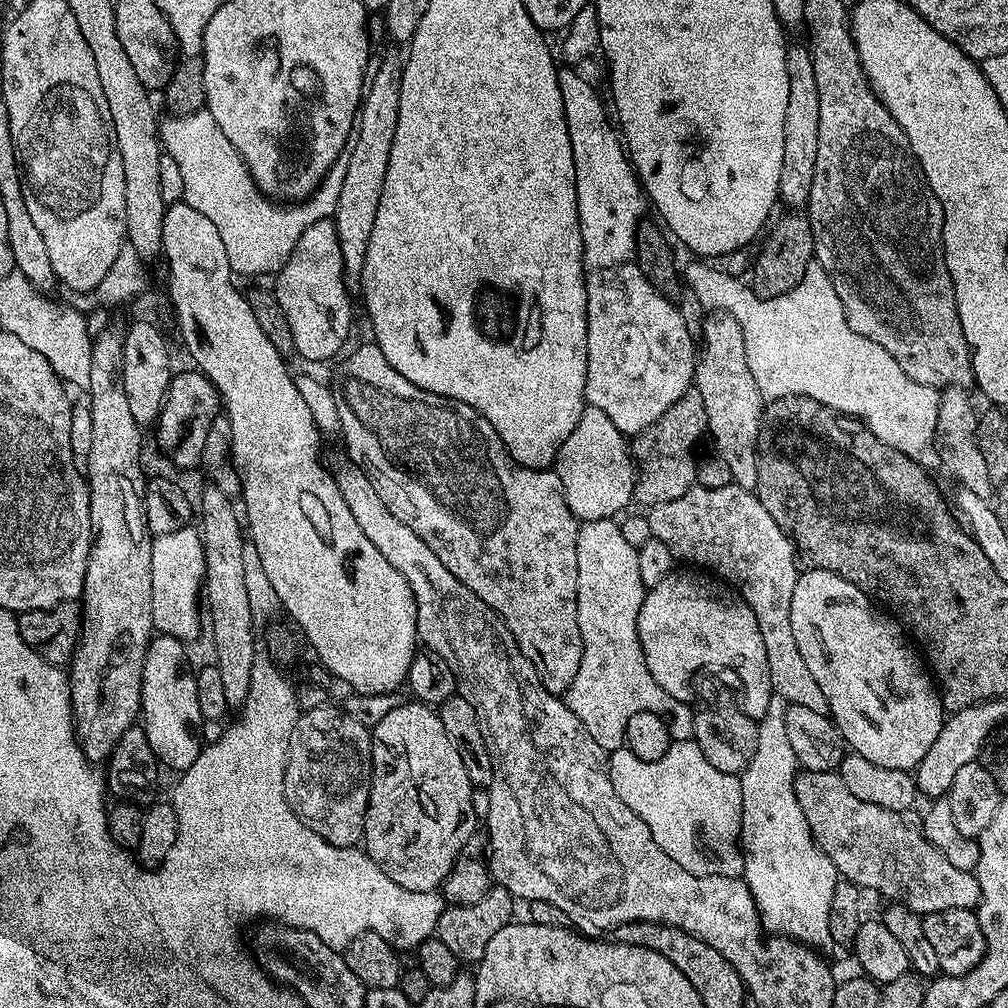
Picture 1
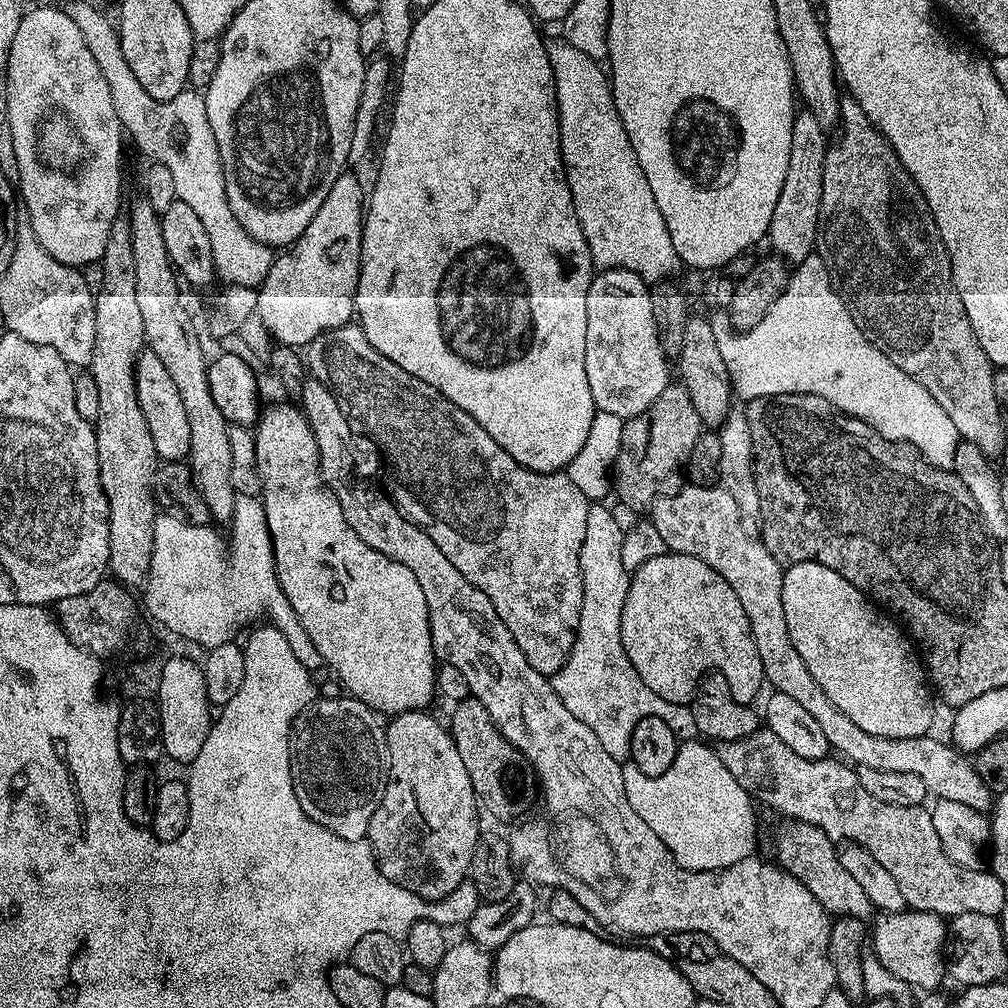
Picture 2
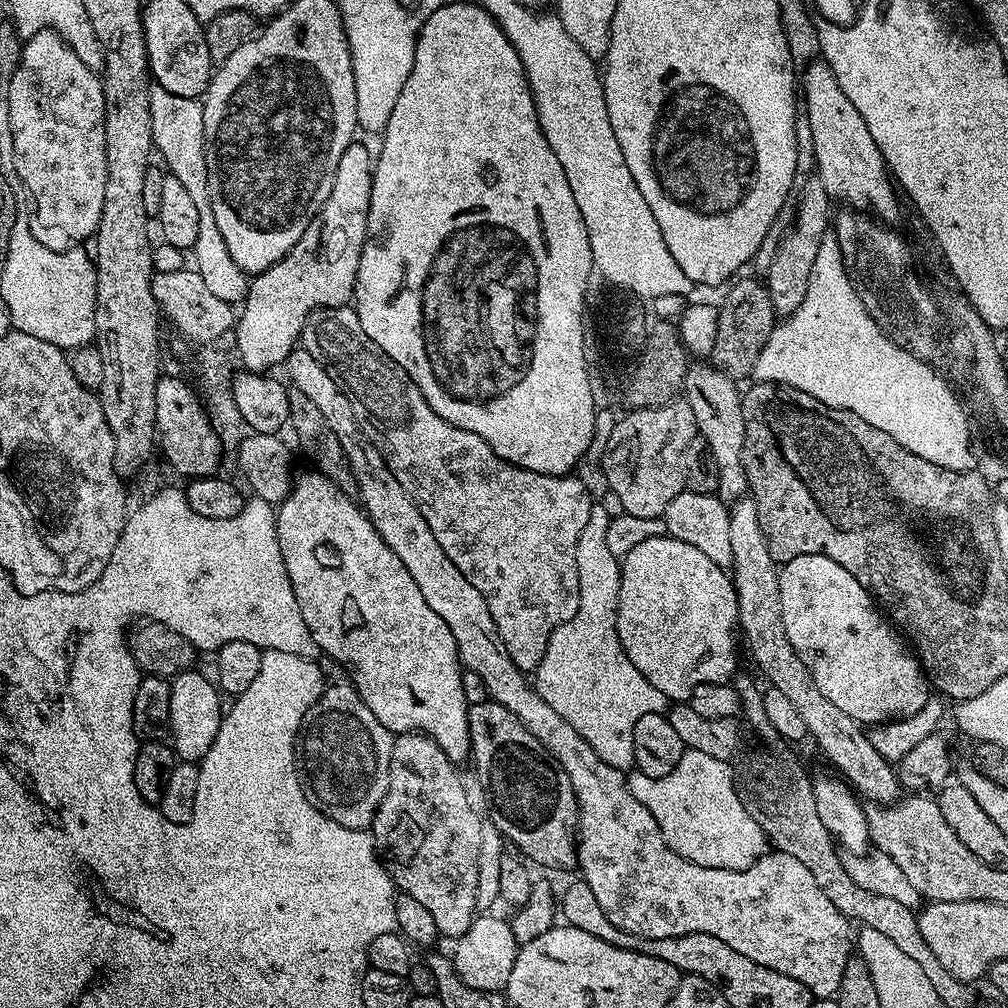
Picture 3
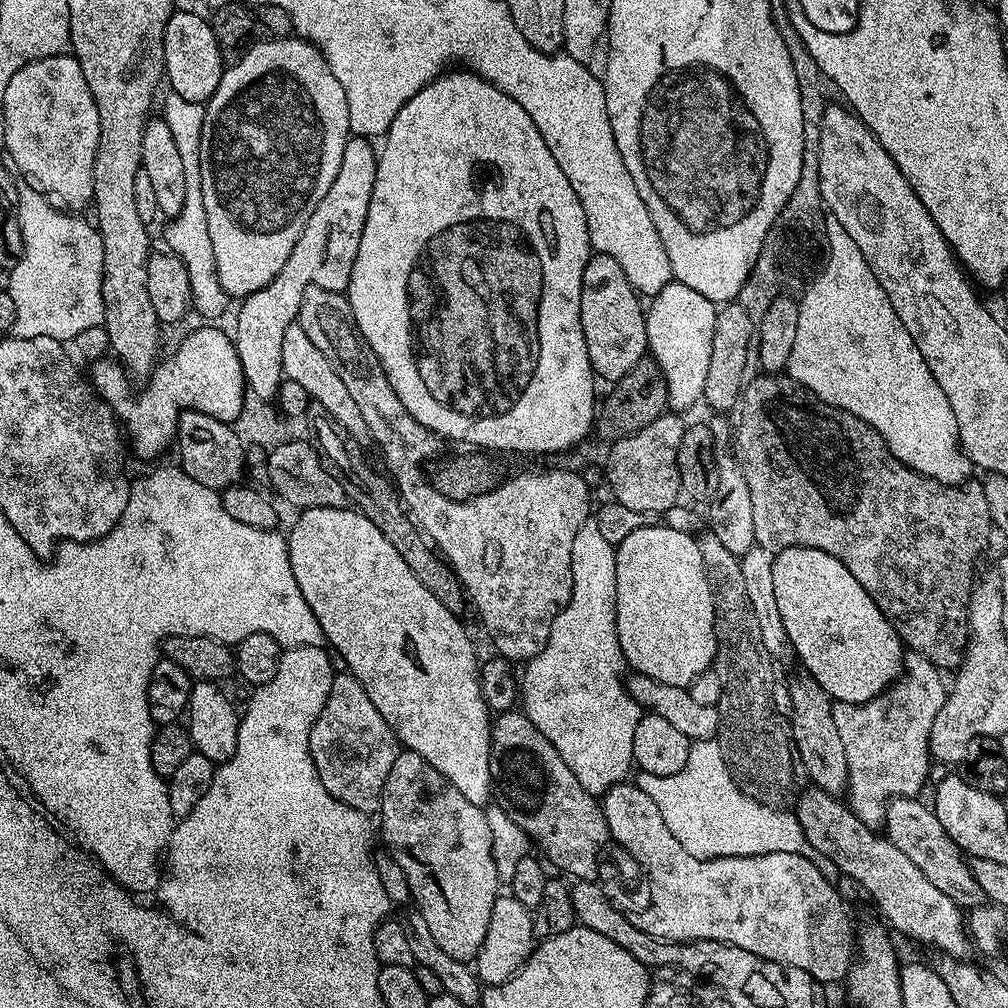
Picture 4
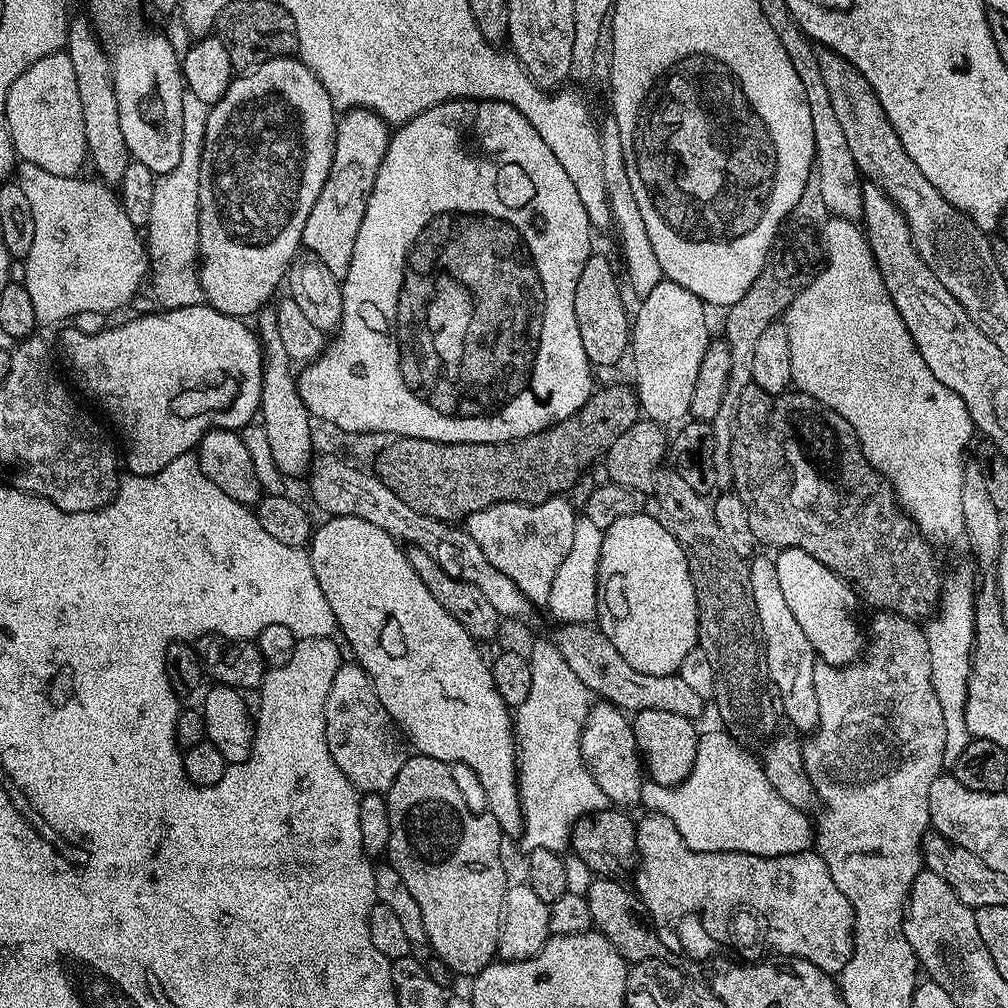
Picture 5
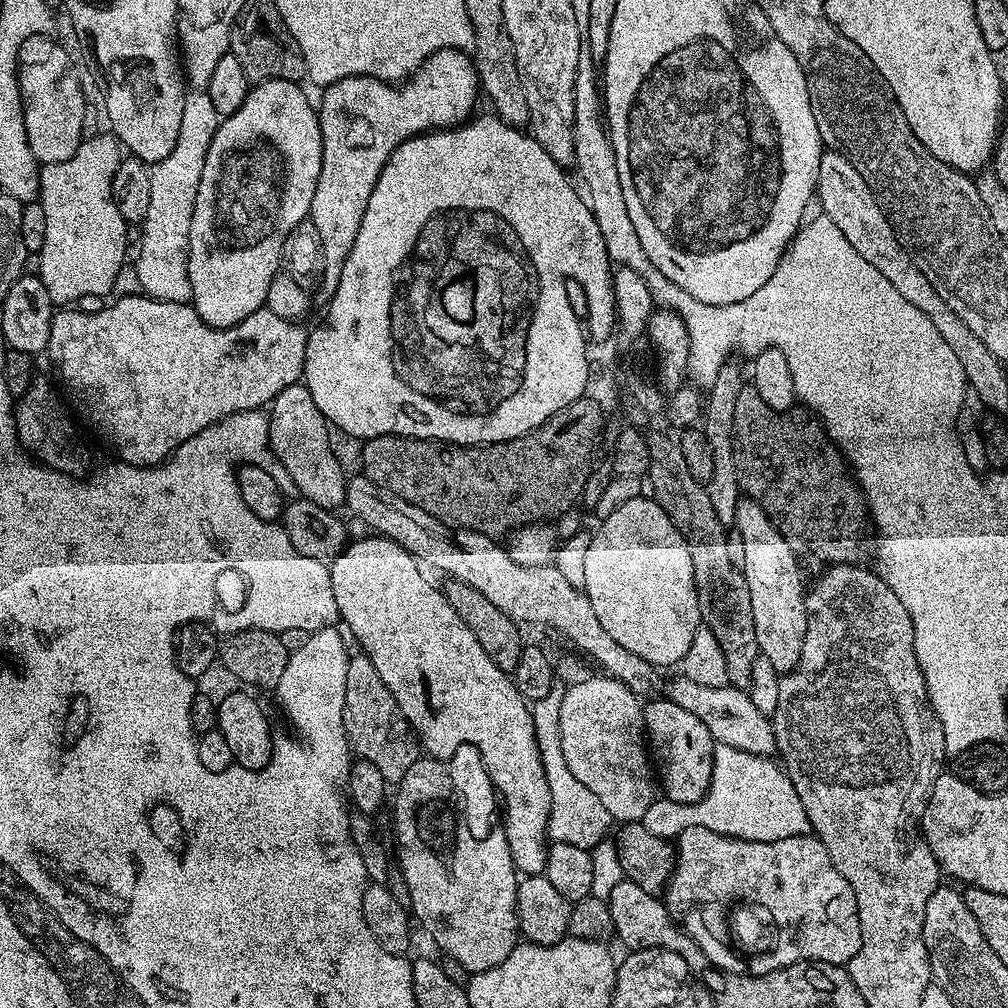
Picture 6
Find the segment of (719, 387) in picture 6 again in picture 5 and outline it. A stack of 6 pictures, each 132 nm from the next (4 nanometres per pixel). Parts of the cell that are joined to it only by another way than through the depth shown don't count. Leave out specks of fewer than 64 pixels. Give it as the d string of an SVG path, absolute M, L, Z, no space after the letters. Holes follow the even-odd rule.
M815 174L809 176L806 187L794 210L781 225L767 262L761 274L754 280L754 286L738 298L723 313L724 332L722 338L730 346L730 378L726 386L726 394L722 398L722 406L718 409L718 418L710 421L714 430L716 445L714 446L714 470L716 471L716 488L727 489L732 483L732 467L730 466L730 442L732 441L732 414L738 410L738 398L742 398L742 390L752 384L754 370L754 346L759 336L766 331L777 318L783 317L794 298L816 276L822 264L824 240L822 230L827 229L830 213L821 195L820 183Z

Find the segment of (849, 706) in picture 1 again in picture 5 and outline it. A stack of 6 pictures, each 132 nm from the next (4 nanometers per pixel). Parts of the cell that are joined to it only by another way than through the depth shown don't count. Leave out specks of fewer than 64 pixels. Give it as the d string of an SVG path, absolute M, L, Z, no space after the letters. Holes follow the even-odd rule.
M785 548L777 551L774 563L778 570L778 582L782 585L782 594L794 618L798 618L798 626L802 626L806 638L810 638L810 646L816 651L817 657L823 663L833 666L851 661L866 644L862 624L860 628L860 620L856 617L858 596L852 585L847 584L834 570L822 566L818 558L810 558L806 550Z

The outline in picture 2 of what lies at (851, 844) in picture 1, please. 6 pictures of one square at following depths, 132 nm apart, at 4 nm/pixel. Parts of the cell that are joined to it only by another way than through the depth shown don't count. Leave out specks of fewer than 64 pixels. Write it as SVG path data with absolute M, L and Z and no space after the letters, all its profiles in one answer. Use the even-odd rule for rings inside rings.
M766 726L750 733L746 738L723 741L716 748L716 753L718 758L722 758L722 766L726 766L730 774L734 774L734 778L753 801L760 803L761 800L766 807L777 808L789 821L801 820L818 826L833 842L851 842L874 854L874 858L878 858L878 862L882 862L882 866L890 870L890 878L898 882L898 890L902 890L904 903L911 911L932 912L935 916L945 918L967 912L999 917L1006 902L1002 882L990 870L963 868L955 864L942 850L942 842L938 842L938 833L934 830L932 814L927 807L890 806L886 802L878 802L874 794L866 794L866 790L862 790L860 774L855 767L849 766L840 758L802 758L801 755L794 754Z

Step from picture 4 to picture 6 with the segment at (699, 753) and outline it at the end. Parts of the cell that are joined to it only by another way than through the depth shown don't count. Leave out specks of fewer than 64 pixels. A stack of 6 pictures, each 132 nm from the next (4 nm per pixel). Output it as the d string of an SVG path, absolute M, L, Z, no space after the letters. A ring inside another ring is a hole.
M717 744L712 757L714 758L712 781L702 799L697 804L687 806L675 804L673 800L667 798L653 800L650 810L646 812L642 821L646 830L657 832L664 839L671 839L679 837L680 832L690 826L706 826L706 830L714 830L723 836L736 836L739 840L754 842L778 842L782 838L809 835L806 806L802 806L798 790L794 790L788 773L775 759L758 754L746 754L746 750L734 750L734 746L725 744Z

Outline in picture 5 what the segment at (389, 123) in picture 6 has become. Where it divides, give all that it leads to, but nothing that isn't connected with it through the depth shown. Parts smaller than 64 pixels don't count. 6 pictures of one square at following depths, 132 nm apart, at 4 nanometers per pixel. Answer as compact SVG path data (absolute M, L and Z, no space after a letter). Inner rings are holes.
M368 108L347 109L336 121L330 174L322 186L322 194L318 194L318 202L314 202L314 210L310 210L310 218L306 218L300 243L307 251L315 252L337 278L343 278L346 270L350 270L358 226L362 226L368 199L374 190L374 178L378 178L378 166L382 166L389 139L389 125Z

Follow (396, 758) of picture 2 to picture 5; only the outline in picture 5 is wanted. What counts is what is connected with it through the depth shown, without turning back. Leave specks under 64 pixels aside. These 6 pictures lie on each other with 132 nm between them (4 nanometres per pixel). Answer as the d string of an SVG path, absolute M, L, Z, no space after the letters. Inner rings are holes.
M412 754L405 759L402 770L398 770L398 774L386 794L388 817L390 818L390 842L388 843L386 860L387 863L394 866L394 870L398 870L398 874L402 874L402 882L406 882L410 894L414 894L414 902L418 902L418 910L422 910L422 922L426 926L426 934L428 935L427 947L429 949L433 948L431 951L434 956L441 959L457 977L468 976L467 978L474 978L486 965L493 963L497 959L496 943L500 933L500 917L504 907L504 889L506 887L504 860L500 857L502 833L500 823L497 822L495 816L491 814L479 816L478 813L472 812L467 798L464 797L463 790L460 789L459 782L452 777L452 772L453 769L438 758Z

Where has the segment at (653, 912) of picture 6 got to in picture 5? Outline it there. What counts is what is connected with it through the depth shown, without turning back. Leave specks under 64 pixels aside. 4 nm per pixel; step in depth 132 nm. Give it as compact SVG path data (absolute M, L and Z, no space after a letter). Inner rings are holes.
M616 878L593 879L587 892L588 905L592 928L601 932L606 939L622 954L622 958L629 962L651 960L665 955L666 944L661 933L654 929L654 925L644 910L644 903L631 887L619 884Z

